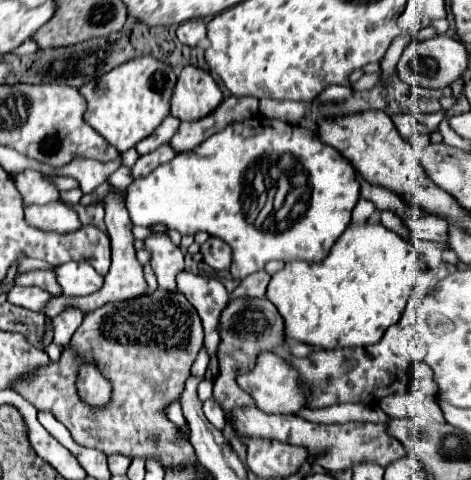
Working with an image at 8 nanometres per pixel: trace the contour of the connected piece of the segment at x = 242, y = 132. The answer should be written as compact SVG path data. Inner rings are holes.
M254 116L246 122L234 122L224 130L206 138L200 146L180 152L174 160L158 166L148 176L138 178L126 190L126 208L138 226L162 222L182 235L208 232L222 238L232 248L230 274L236 280L250 276L264 268L268 260L324 260L334 242L350 224L350 214L360 198L360 182L356 180L354 166L334 148L322 144L320 136L306 126ZM288 180L290 190L280 210L266 204L266 196L274 196L278 182Z

